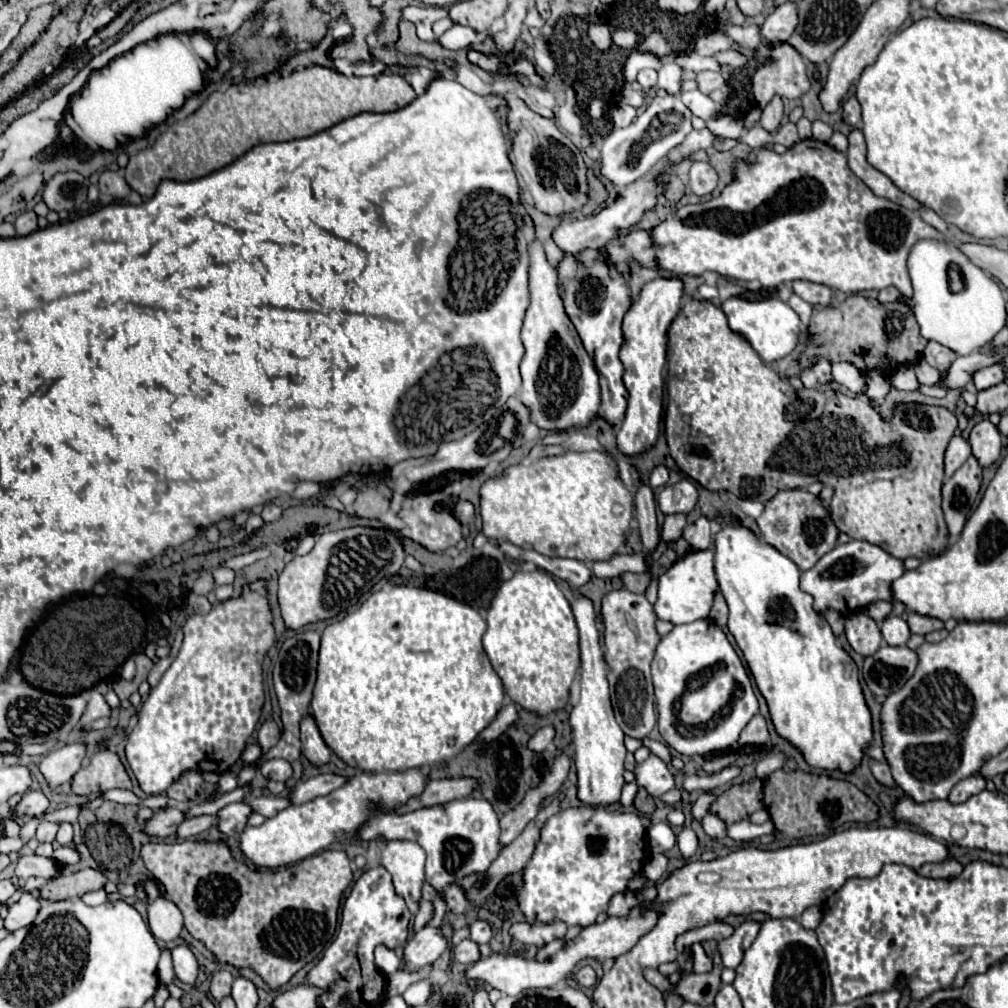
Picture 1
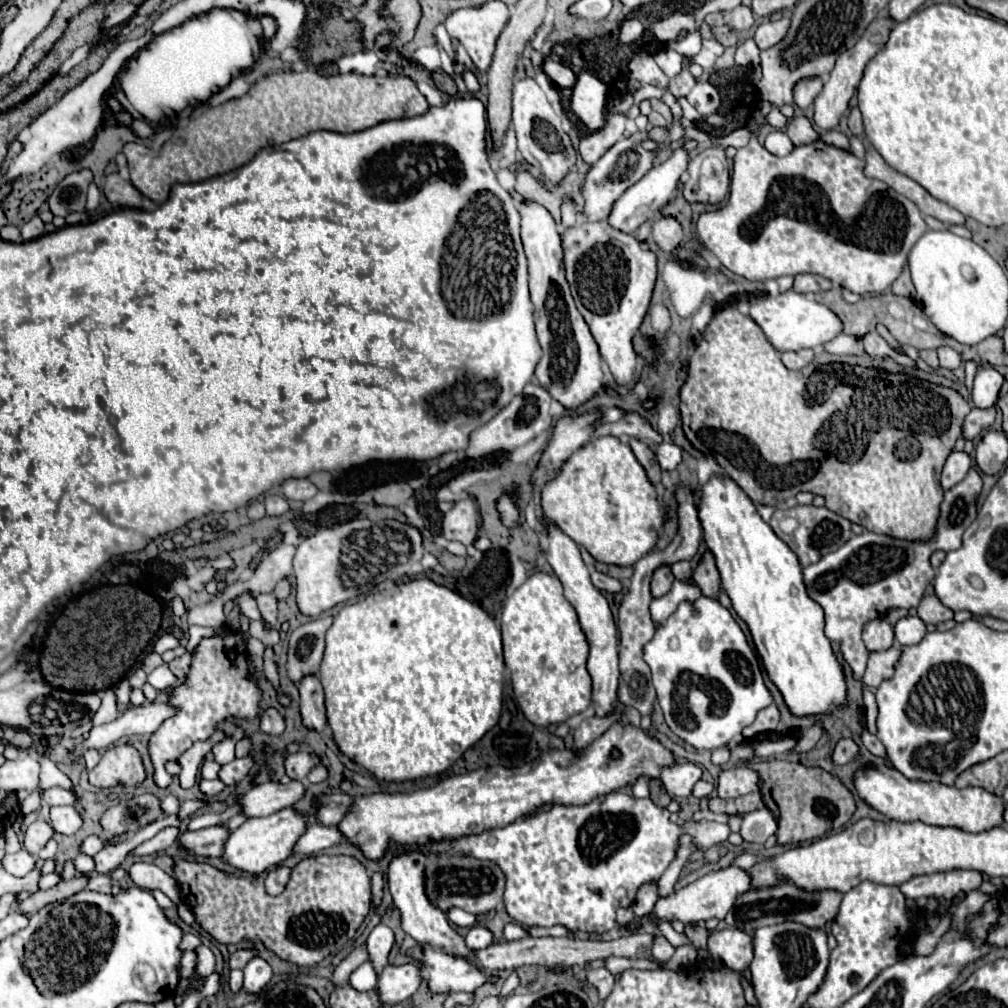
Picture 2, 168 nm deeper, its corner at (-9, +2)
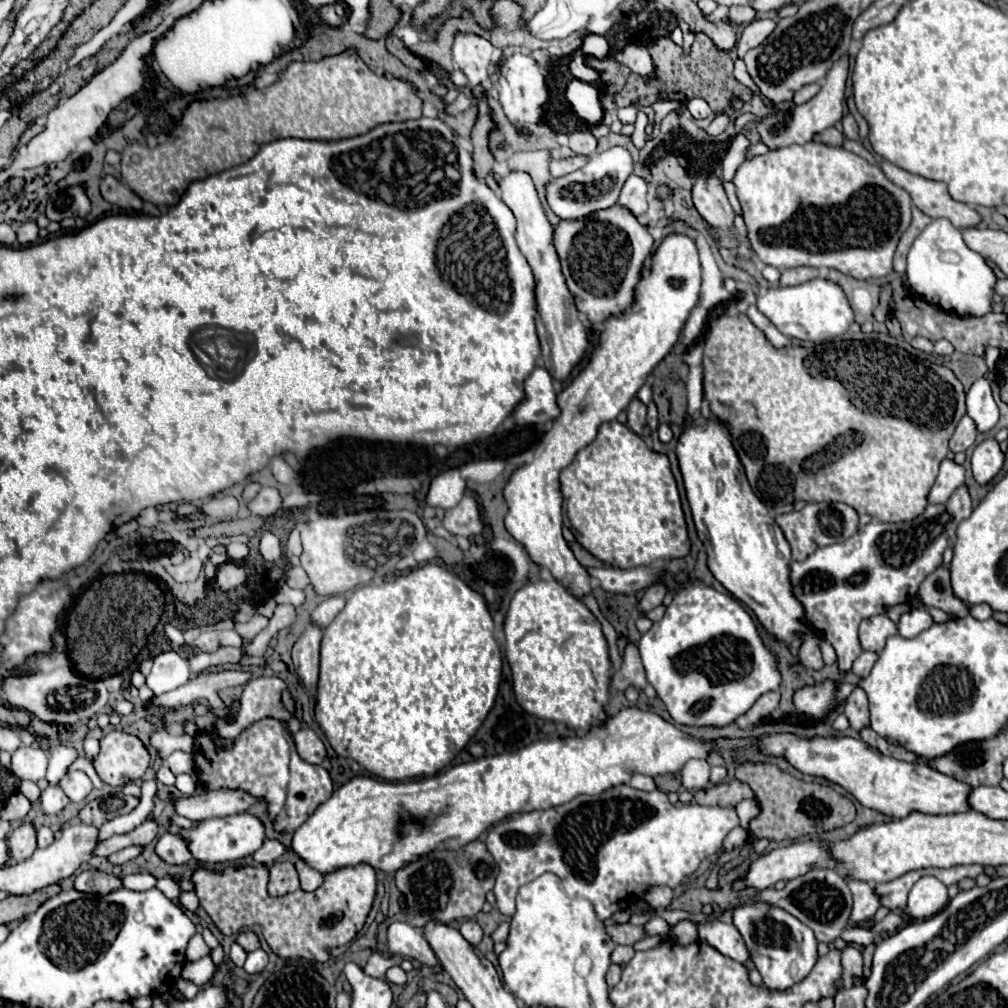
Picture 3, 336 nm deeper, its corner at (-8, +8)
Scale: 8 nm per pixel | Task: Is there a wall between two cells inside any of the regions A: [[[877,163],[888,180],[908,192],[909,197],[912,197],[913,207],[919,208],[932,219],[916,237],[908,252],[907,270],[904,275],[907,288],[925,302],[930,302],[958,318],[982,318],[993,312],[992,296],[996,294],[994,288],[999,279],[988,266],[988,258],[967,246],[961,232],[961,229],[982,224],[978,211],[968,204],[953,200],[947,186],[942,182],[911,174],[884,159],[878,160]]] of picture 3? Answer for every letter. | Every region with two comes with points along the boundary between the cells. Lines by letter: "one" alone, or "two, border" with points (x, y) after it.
A: two, border (932, 219), (935, 217), (945, 217), (960, 229)

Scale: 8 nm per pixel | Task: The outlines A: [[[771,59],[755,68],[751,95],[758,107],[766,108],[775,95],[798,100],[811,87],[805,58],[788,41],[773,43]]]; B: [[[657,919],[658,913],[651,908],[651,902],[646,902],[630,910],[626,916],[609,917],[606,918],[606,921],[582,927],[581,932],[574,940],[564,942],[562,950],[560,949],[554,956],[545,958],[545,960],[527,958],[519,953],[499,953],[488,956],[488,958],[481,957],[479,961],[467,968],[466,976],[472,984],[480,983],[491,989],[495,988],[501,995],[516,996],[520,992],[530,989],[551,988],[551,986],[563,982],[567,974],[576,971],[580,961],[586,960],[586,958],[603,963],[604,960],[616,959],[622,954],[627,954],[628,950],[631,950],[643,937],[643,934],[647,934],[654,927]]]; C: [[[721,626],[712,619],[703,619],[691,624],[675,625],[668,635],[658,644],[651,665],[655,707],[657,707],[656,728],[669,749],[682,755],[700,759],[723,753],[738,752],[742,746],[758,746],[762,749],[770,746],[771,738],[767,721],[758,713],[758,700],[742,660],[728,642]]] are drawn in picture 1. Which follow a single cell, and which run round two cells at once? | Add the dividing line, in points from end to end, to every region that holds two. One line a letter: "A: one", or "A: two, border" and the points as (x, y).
A: one
B: one
C: two, border (758, 714), (756, 713), (741, 730), (737, 740), (739, 747)

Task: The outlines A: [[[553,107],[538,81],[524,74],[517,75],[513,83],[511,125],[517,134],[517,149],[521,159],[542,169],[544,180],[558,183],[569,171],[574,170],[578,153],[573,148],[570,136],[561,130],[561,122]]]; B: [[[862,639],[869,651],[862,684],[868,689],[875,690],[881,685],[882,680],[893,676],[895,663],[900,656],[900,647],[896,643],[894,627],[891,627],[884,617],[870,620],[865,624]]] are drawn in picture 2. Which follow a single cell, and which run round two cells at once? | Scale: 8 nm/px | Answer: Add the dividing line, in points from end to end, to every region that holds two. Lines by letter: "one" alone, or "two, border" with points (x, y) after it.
A: one
B: two, border (896, 644), (887, 649), (871, 651), (869, 653)

